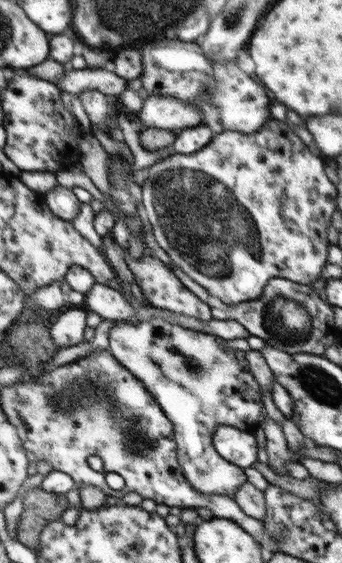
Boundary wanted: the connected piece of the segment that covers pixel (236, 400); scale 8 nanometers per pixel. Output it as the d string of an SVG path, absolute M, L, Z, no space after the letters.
M157 317L137 324L115 321L109 329L108 350L145 385L173 423L177 461L193 489L234 497L237 488L248 480L242 467L217 453L213 433L219 425L254 432L264 405L245 352L227 349L225 342L221 337L185 329Z

